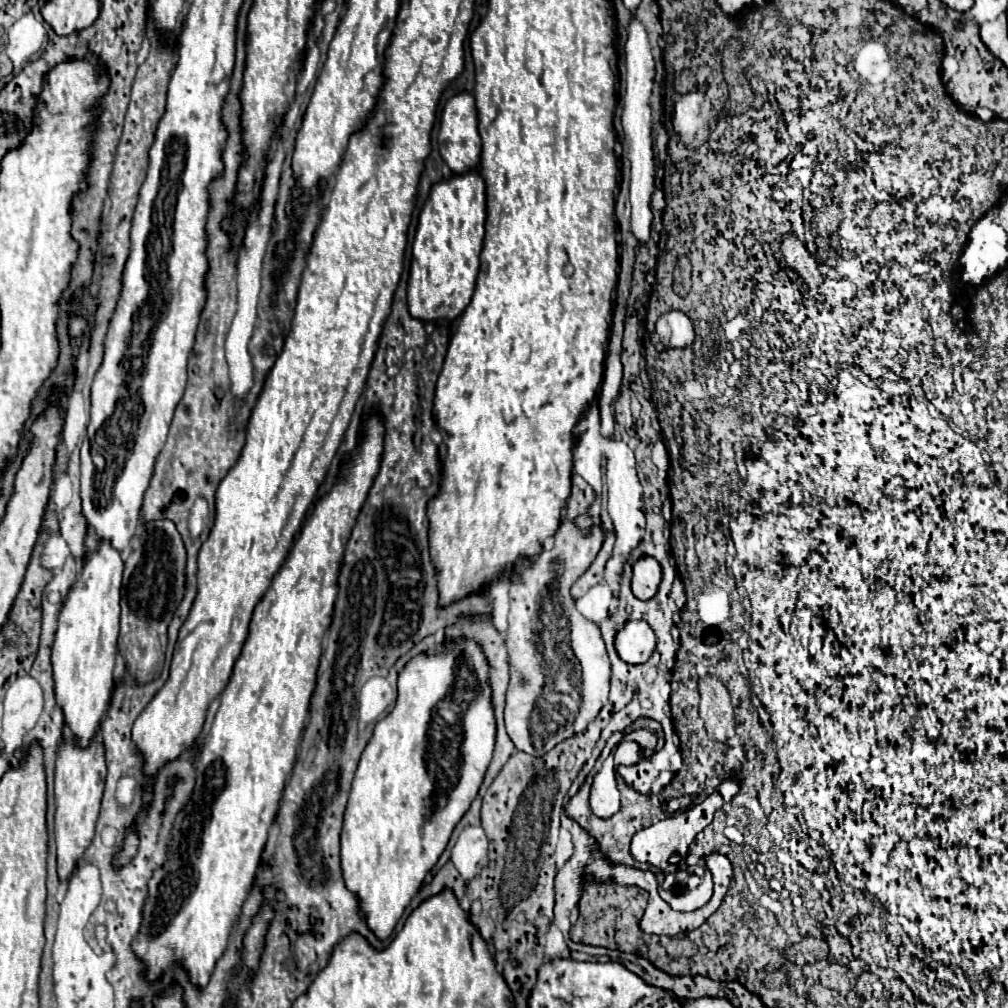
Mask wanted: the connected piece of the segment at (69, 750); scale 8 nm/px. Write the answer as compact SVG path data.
M73 738L61 742L57 766L55 766L55 842L57 842L57 874L65 882L73 874L77 862L83 858L95 836L95 822L99 816L99 804L105 784L105 756L99 740L93 740L89 748L79 748Z

